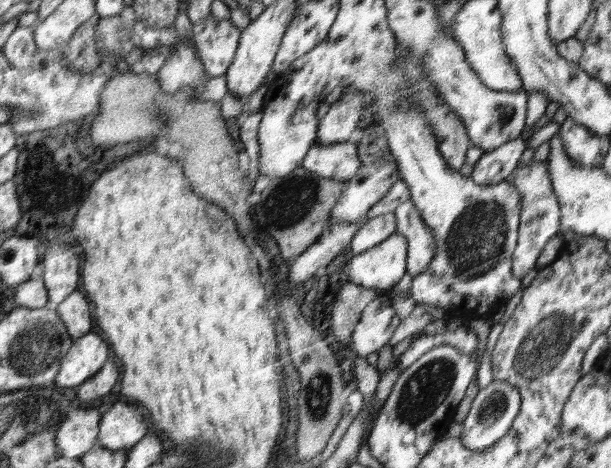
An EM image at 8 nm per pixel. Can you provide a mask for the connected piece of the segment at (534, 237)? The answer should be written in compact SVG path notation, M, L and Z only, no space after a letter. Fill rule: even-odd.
M532 159L529 164L515 169L505 181L511 182L522 195L521 230L518 234L517 249L514 250L513 255L513 274L519 279L523 279L536 266L546 243L557 231L560 231L559 211L562 211L562 208L558 196L553 190L548 159L545 161Z

